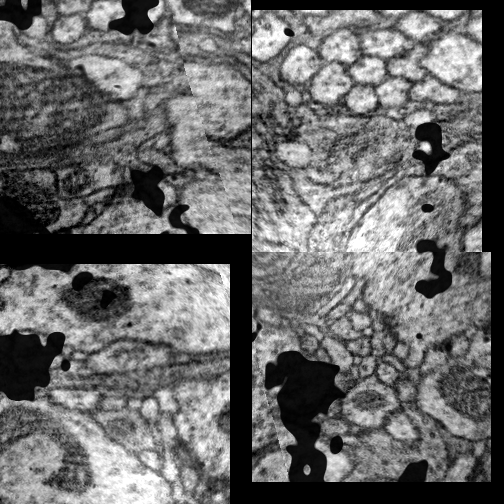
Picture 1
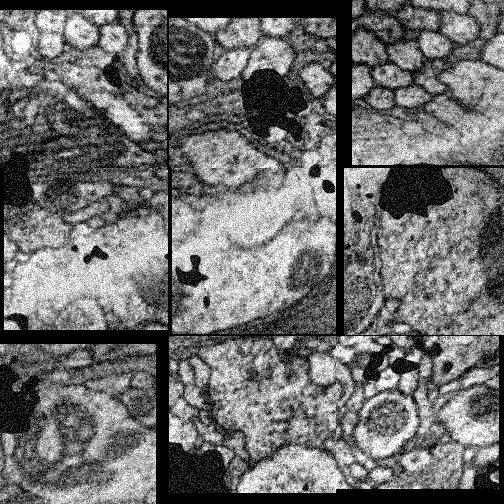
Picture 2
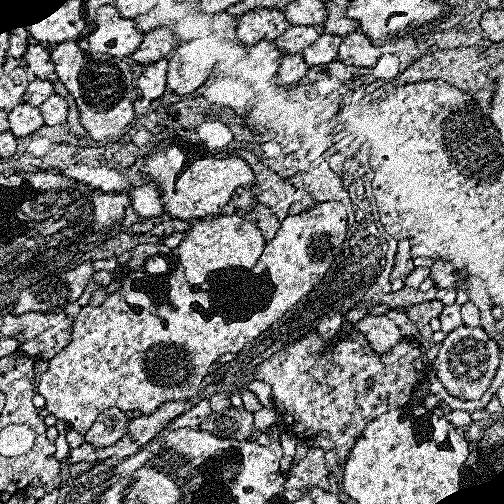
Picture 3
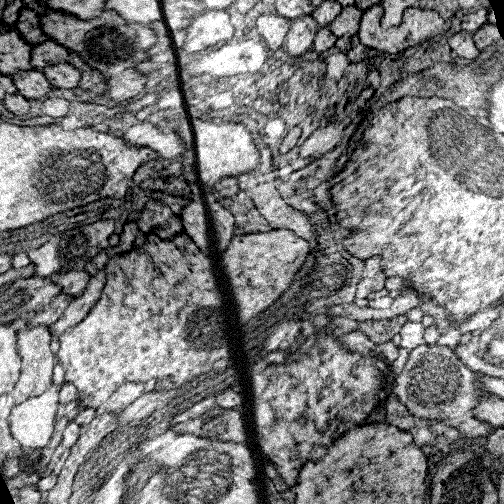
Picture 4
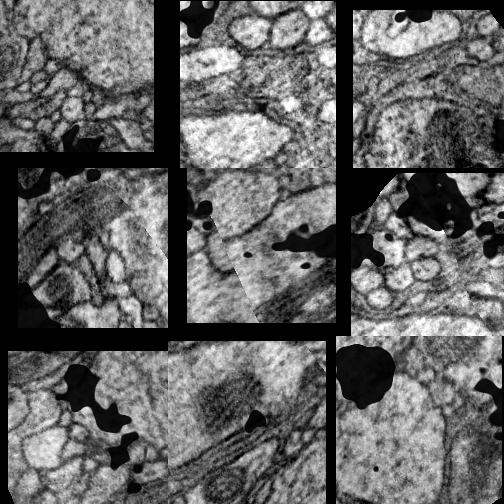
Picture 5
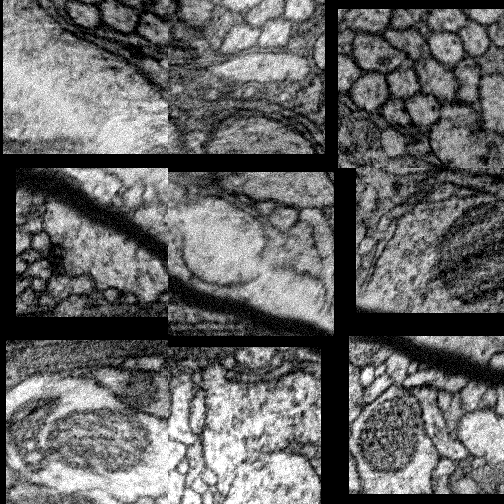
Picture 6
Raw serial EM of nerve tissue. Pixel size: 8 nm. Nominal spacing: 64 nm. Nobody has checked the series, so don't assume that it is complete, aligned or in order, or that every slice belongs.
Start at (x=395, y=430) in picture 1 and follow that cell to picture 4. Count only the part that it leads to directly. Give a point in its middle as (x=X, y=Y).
(x=498, y=412)

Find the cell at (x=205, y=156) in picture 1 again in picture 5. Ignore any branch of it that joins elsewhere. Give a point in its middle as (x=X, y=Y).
(x=219, y=146)

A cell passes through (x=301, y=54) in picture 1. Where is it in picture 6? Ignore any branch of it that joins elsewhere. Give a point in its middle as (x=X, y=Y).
(x=342, y=72)

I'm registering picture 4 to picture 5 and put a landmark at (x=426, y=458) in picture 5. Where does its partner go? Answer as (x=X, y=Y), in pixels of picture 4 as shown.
(x=404, y=498)

